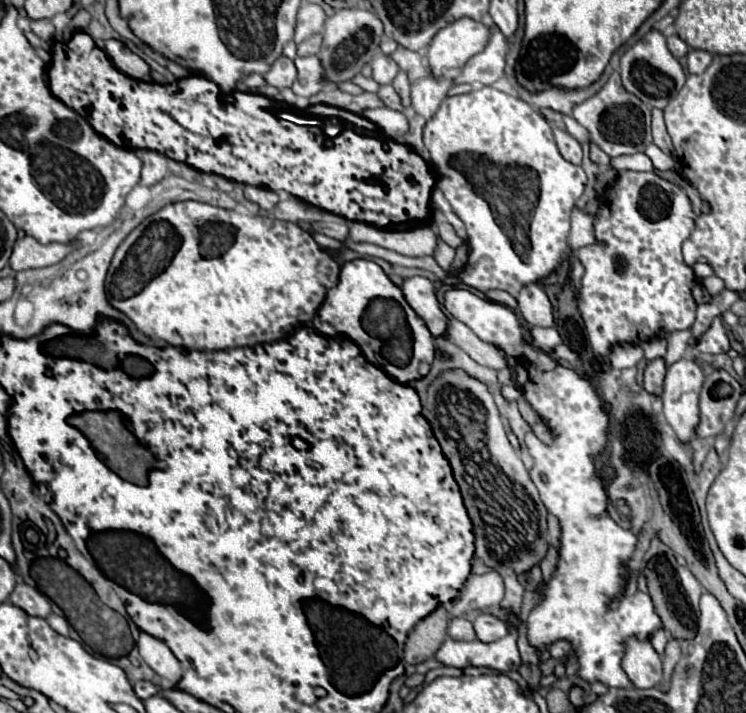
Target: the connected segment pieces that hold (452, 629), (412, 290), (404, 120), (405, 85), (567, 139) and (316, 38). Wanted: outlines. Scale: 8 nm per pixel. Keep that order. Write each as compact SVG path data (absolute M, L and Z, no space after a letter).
M464 617L450 619L448 635L450 635L452 639L458 639L458 641L474 641L474 639L476 639L476 633L474 633L472 623L470 623L468 619L464 619Z
M410 277L410 279L406 279L402 283L402 293L404 293L408 305L424 319L426 327L430 329L430 333L434 337L446 333L446 315L440 311L440 303L436 301L436 295L434 295L434 283L430 279L426 279L426 277Z
M380 107L380 109L364 111L364 117L368 121L372 121L374 125L378 125L384 131L384 135L394 139L394 141L400 141L402 135L408 131L408 117L404 111Z
M400 71L400 73L394 77L392 85L394 85L394 89L398 91L398 95L402 97L402 105L408 107L408 105L410 105L410 97L408 97L408 95L410 95L410 81L408 81L406 71Z
M554 127L554 139L556 139L556 145L560 149L560 155L566 161L570 161L570 163L580 165L580 161L582 161L582 147L580 147L580 143L570 133L566 133L560 127Z
M316 33L312 37L308 37L306 41L302 41L298 45L298 57L306 57L306 55L318 55L318 49L322 45L322 35Z

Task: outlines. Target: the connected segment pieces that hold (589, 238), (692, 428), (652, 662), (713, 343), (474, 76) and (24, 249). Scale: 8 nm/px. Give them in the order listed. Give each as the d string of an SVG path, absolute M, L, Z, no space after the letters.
M578 207L572 211L572 231L568 237L570 249L580 249L584 245L597 243L594 233L592 233L592 215L584 215Z
M680 359L668 371L664 379L664 417L682 443L696 439L698 393L704 383L704 371L694 359Z
M628 641L622 667L634 687L650 689L662 681L662 661L650 641Z
M718 315L718 317L712 321L710 329L702 335L700 343L696 343L696 349L698 349L700 353L714 353L714 355L716 355L716 353L724 353L724 351L730 349L730 345L728 345L728 335L726 335L724 323L722 323L722 315Z
M490 25L490 27L492 27L492 35L490 35L486 49L482 53L474 55L460 69L460 73L452 79L452 85L460 85L460 83L492 85L504 77L508 41L506 41L506 37L502 37L502 31L496 25Z
M24 237L24 239L18 239L14 245L14 253L10 257L10 267L14 271L48 267L54 263L60 263L74 249L78 249L78 241L68 243L68 245L62 245L62 243L42 245L32 237Z

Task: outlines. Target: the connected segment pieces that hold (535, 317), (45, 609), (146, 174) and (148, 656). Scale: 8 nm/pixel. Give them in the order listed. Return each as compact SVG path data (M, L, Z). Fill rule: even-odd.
M524 285L518 293L518 309L528 325L540 325L540 327L554 325L552 305L540 287Z
M18 583L10 595L10 601L24 609L28 615L34 615L34 617L42 617L46 619L50 615L50 601L34 587L26 585L26 583Z
M144 151L144 157L142 157L142 179L140 183L150 187L150 185L156 185L158 181L162 181L166 175L168 175L168 169L166 169L166 155L162 153L156 153L156 151Z
M140 633L138 641L138 651L142 655L142 659L166 681L170 681L172 685L176 685L182 677L182 669L180 669L180 661L174 657L174 653L168 649L168 645L148 633Z

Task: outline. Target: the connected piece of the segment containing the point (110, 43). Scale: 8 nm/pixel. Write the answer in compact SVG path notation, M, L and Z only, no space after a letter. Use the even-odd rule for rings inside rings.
M108 39L104 43L104 51L112 59L116 69L120 69L122 73L126 73L126 75L130 75L134 79L140 79L140 81L148 79L148 73L150 73L148 63L142 57L138 57L136 53L132 53L122 41Z

